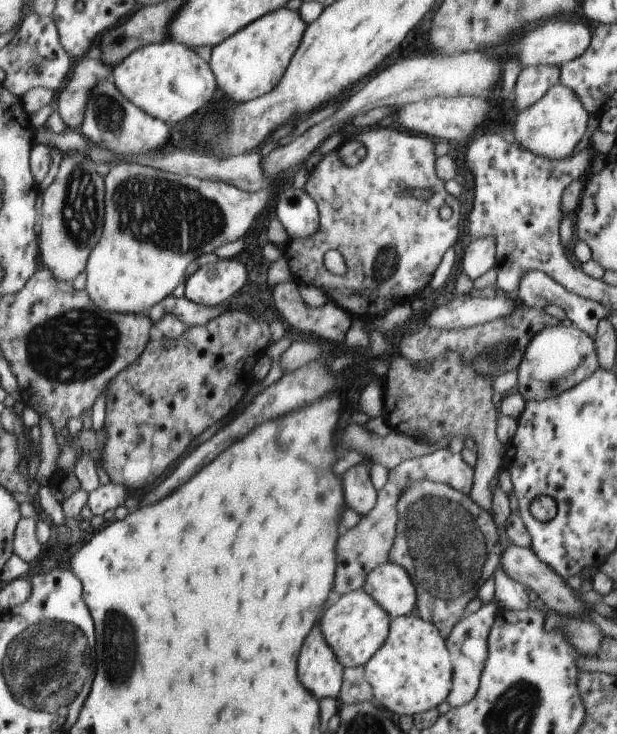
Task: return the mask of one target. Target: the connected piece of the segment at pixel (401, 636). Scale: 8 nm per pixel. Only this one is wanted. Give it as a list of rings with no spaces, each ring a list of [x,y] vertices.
[[[412,612],[391,619],[386,642],[366,662],[364,676],[381,706],[394,714],[413,717],[447,700],[453,686],[451,656],[438,628]]]

